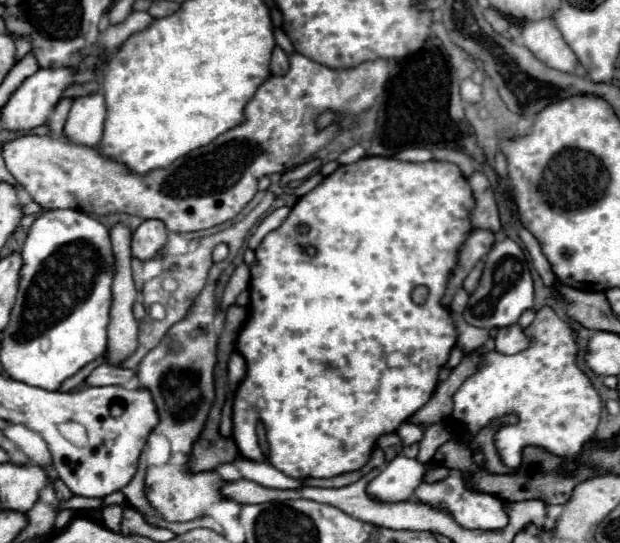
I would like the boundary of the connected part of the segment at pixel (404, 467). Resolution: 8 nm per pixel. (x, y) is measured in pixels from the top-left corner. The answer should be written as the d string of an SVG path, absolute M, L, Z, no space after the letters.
M399 454L369 484L367 492L379 502L409 500L415 494L417 486L423 482L427 470L427 464L421 464L419 460L411 460Z

